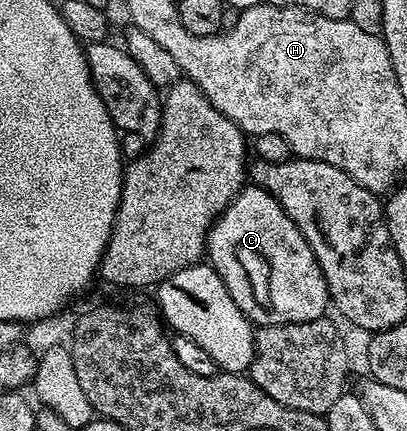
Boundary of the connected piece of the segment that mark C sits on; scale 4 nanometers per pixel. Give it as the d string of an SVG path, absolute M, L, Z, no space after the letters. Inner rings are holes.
M241 187L238 195L216 217L216 223L209 230L206 256L212 269L222 278L226 290L230 290L230 298L234 298L236 305L253 325L310 322L321 319L327 313L324 311L329 311L326 278L314 258L314 250L310 250L298 226L294 226L282 206L265 188Z

